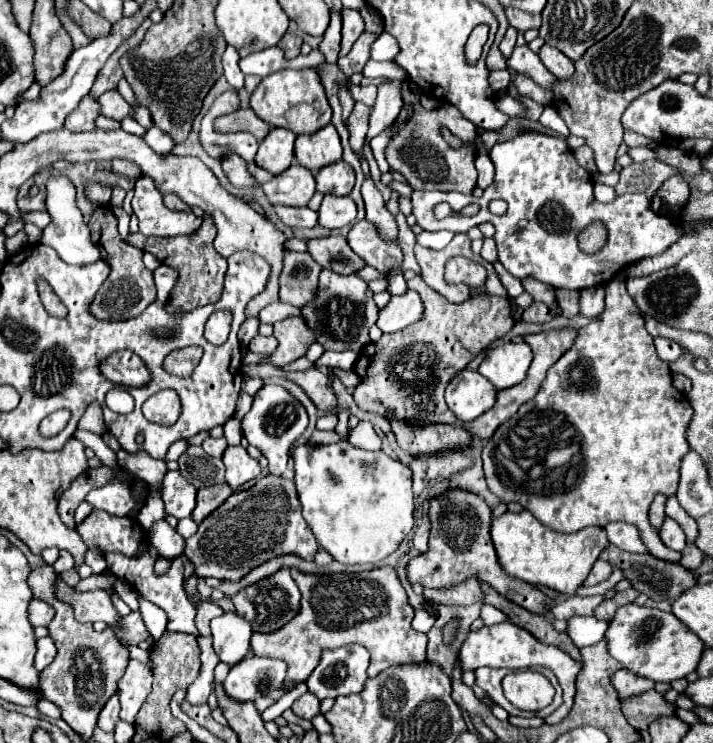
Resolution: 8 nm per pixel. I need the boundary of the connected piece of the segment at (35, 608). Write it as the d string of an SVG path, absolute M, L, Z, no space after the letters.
M32 600L30 604L30 620L34 626L48 626L54 618L52 604L46 604L44 600Z

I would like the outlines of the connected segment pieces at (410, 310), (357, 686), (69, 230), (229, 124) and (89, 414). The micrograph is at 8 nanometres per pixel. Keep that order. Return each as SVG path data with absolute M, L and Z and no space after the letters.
M408 290L404 296L392 296L390 304L380 310L376 326L382 332L400 332L408 324L420 320L422 300L414 290Z
M360 644L340 646L326 650L320 664L310 674L306 686L318 700L358 694L368 680L366 670L370 664L368 650Z
M60 176L60 178L52 178L48 182L46 206L48 206L48 212L52 216L52 224L44 228L40 244L52 246L64 262L74 264L74 266L88 266L88 264L94 264L94 262L102 260L100 250L90 240L90 228L82 220L82 214L76 206L76 190L74 190L74 184L68 178Z
M252 108L248 110L236 110L232 114L220 116L214 120L214 132L226 134L226 132L250 132L258 138L258 142L270 132L270 126L260 120Z
M90 404L84 412L84 416L80 418L78 422L78 428L82 430L90 430L98 436L102 436L106 432L106 426L104 426L104 420L102 420L102 408L100 404Z

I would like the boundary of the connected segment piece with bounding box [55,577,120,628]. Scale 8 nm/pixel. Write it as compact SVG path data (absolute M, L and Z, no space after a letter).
M57 578L55 587L56 598L66 602L74 610L74 618L78 622L106 622L110 628L120 626L120 616L110 600L110 592L106 590L92 590L92 592L76 592L72 586Z

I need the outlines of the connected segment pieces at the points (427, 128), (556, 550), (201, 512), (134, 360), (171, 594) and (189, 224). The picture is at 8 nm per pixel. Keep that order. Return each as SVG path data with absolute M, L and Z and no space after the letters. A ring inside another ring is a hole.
M404 82L402 86L402 100L406 104L412 104L414 118L398 130L398 134L392 138L390 146L386 148L386 160L392 170L400 172L414 190L440 190L440 192L462 192L472 194L476 188L476 126L462 116L462 112L452 106L444 104L444 108L436 110L424 110L420 106L420 100L416 98L416 92L412 92L410 82ZM442 128L448 128L454 136L462 140L462 148L452 148L440 134Z
M528 510L518 514L506 512L492 522L492 542L498 552L502 568L528 584L544 584L562 594L574 596L578 586L586 580L592 570L592 564L598 560L604 548L608 548L608 536L604 528L590 526L574 534L560 534L540 520L536 520Z
M222 482L222 484L216 484L216 486L210 486L210 488L200 488L198 490L198 502L196 502L196 508L192 512L192 520L196 524L200 524L212 510L216 510L234 490Z
M129 350L115 352L100 368L108 380L126 387L141 387L151 378L141 358Z
M146 540L144 544L140 544L138 556L134 556L134 558L128 558L128 556L124 556L120 552L112 552L112 554L104 556L104 560L108 562L108 570L116 578L120 578L120 580L128 582L130 586L134 586L138 590L138 594L142 594L146 600L150 600L152 604L156 604L158 608L162 608L166 612L168 622L170 622L168 630L172 630L172 632L190 632L194 636L200 636L200 632L198 632L198 628L194 624L196 608L188 600L188 596L184 594L184 588L182 588L184 586L184 560L182 560L182 556L172 558L170 560L170 568L164 574L156 574L154 572L154 564L156 564L158 558L160 558L160 554L150 544L150 540Z
M146 175L136 180L132 208L140 220L140 232L144 236L192 234L202 224L202 218L194 216L194 212L176 212L166 208L162 194L156 190L154 181Z

